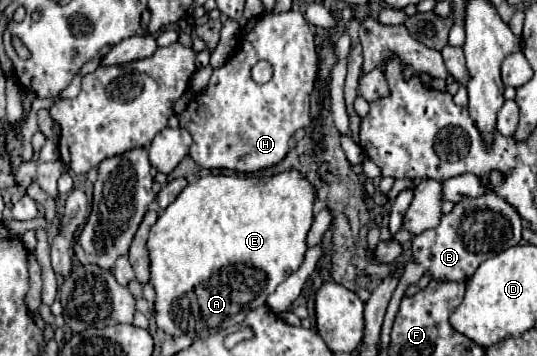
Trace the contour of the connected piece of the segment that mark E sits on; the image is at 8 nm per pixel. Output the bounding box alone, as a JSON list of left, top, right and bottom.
[147,171,313,337]

